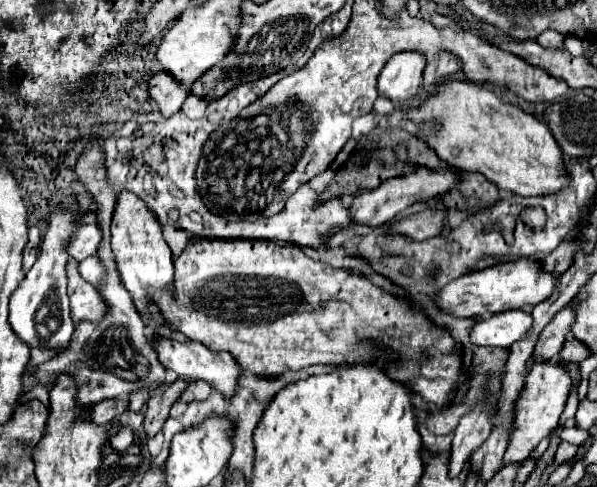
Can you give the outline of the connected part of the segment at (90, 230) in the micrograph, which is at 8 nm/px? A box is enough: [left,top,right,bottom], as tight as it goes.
[71,222,101,262]

